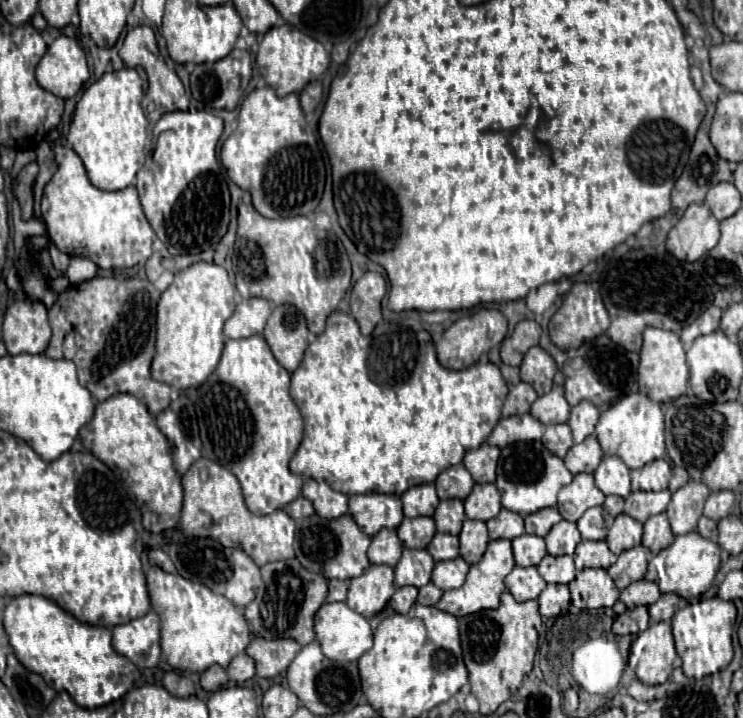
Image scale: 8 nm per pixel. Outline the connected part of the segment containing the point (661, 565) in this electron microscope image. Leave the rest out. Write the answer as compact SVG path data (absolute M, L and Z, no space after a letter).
M687 532L683 536L675 536L675 542L669 548L665 548L663 552L659 552L657 556L653 556L653 560L651 560L651 564L657 570L659 590L663 594L665 592L679 594L685 600L705 594L711 588L715 574L719 570L719 562L721 562L719 552L721 552L719 546L715 542L703 538L699 532Z

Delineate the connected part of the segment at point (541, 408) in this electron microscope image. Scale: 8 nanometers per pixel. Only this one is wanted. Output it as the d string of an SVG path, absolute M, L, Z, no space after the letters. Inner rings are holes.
M553 386L553 390L545 396L539 396L531 404L531 416L537 418L541 424L561 424L569 420L571 406L565 400L565 392L561 386Z

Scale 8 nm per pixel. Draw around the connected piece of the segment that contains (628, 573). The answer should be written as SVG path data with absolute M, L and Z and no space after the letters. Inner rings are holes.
M633 546L619 554L617 562L607 570L619 590L627 588L631 582L643 580L647 572L647 562L651 552L645 546Z

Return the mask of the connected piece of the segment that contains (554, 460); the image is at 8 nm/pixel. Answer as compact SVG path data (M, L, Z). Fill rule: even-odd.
M517 442L501 450L497 466L495 486L501 492L501 504L517 512L519 516L529 516L541 508L557 504L557 492L573 480L573 474L565 468L563 460L553 456L541 442Z

